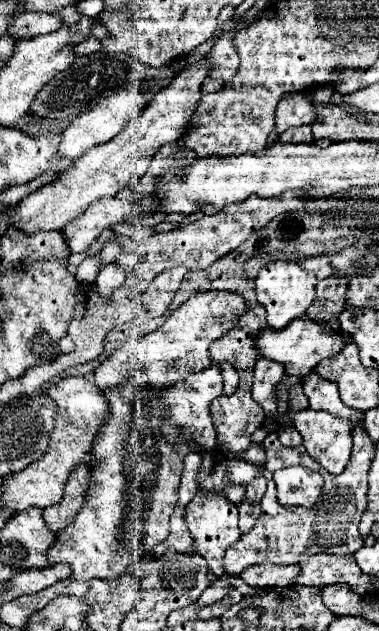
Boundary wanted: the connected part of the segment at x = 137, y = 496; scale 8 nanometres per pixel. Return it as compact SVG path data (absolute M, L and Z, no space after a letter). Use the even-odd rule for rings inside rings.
M212 362L210 368L180 384L172 384L162 396L140 396L136 388L140 384L124 384L106 392L112 418L94 440L96 466L92 468L86 508L68 528L56 534L54 546L48 550L48 562L68 564L72 568L70 578L78 582L118 578L134 566L136 554L144 554L144 562L154 560L152 548L168 538L168 520L178 504L184 456L194 445L208 451L217 449L210 402L222 394L220 362ZM162 418L184 424L180 446L166 446L160 432Z

